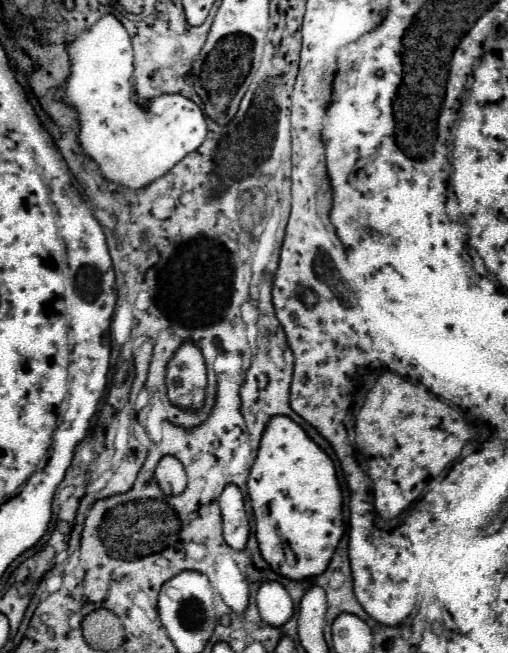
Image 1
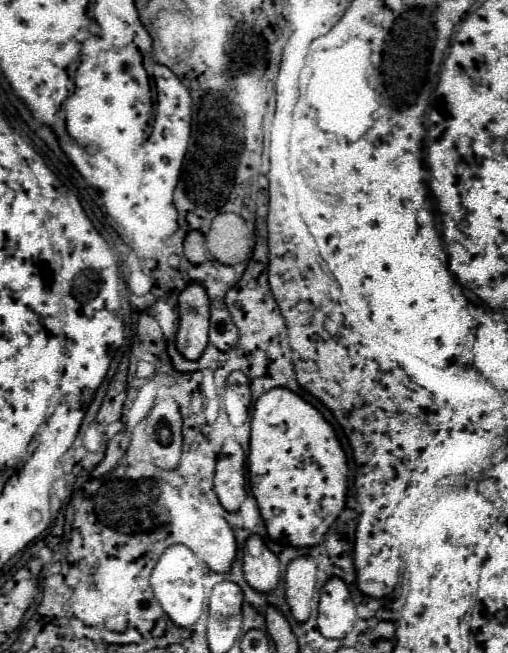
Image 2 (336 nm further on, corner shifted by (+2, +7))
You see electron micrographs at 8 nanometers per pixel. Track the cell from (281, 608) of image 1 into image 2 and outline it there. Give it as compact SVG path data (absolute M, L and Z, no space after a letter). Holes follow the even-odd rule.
M260 535L248 537L244 543L244 577L250 587L260 593L272 591L280 581L278 557L264 545ZM258 553L258 555L252 555Z

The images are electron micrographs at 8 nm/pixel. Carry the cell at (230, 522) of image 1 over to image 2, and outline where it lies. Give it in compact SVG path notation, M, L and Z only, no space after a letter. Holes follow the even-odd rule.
M238 451L234 455L220 455L216 461L214 489L226 511L238 511L246 499L244 485L244 451Z

